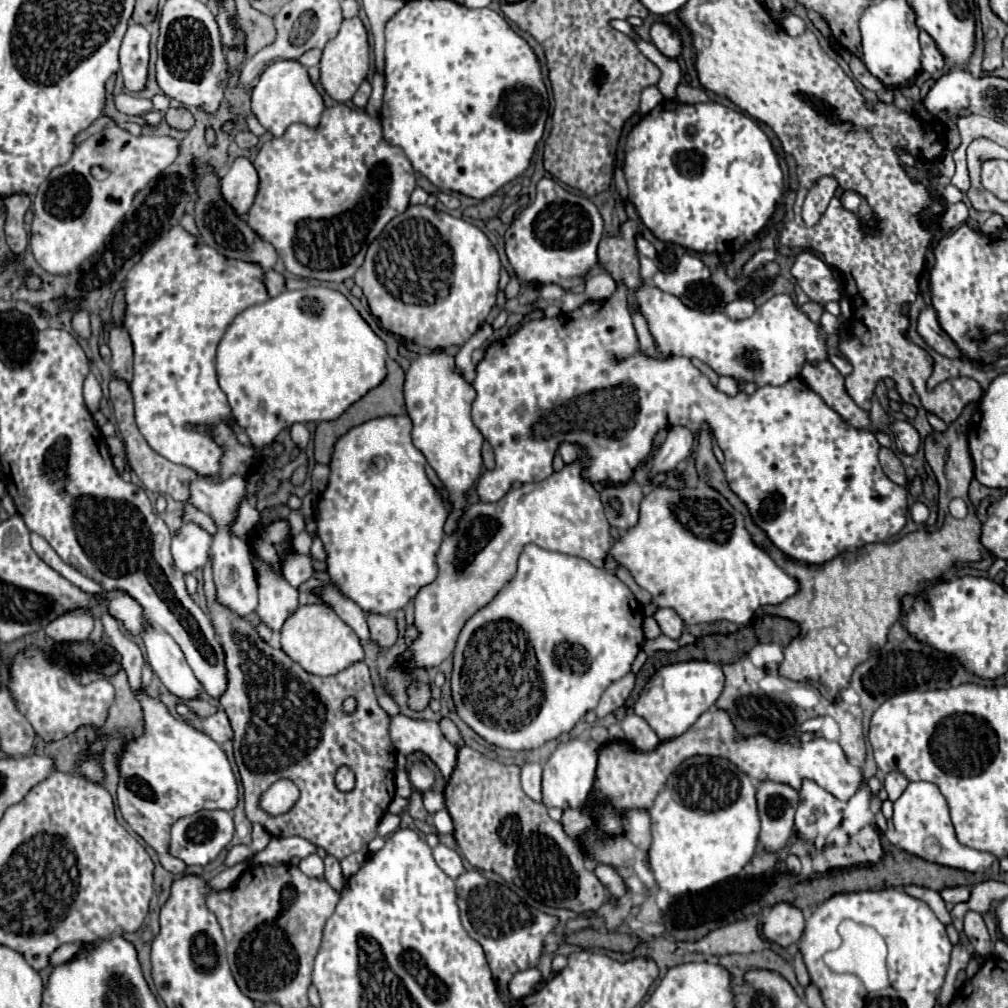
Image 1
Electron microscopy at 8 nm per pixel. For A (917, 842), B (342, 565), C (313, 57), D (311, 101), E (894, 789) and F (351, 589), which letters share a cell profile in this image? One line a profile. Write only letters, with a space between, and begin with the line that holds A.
A
B F
C
D
E

